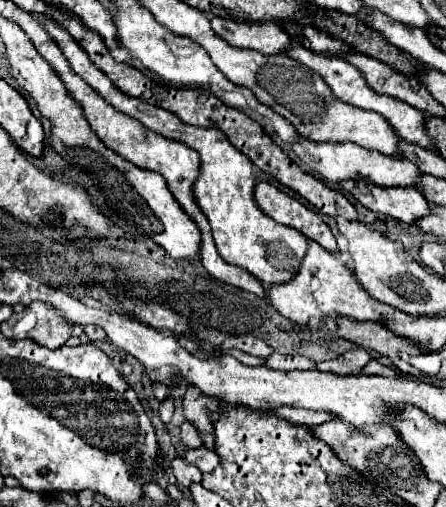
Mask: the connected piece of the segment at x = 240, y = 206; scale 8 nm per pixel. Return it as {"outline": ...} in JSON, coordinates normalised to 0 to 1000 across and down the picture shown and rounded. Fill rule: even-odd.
{"outline":[[[117,37],[99,41],[103,61],[117,69],[117,77],[130,85],[139,105],[148,108],[157,132],[179,148],[197,168],[211,172],[215,183],[224,183],[251,211],[265,219],[291,227],[296,235],[314,239],[323,250],[332,250],[345,262],[359,262],[363,270],[404,278],[448,302],[448,349],[435,361],[435,389],[448,404],[453,420],[466,428],[475,444],[475,464],[489,499],[502,515],[516,523],[547,527],[561,535],[574,550],[587,554],[587,562],[601,570],[610,562],[637,562],[655,554],[677,523],[677,511],[691,491],[691,471],[637,444],[619,444],[601,424],[587,420],[587,412],[574,404],[570,373],[574,373],[574,345],[565,337],[565,321],[547,302],[538,302],[520,282],[511,282],[511,270],[489,254],[457,254],[457,250],[430,250],[413,247],[395,227],[377,223],[372,215],[345,211],[318,195],[287,191],[269,176],[256,172],[256,164],[202,120],[197,105],[184,97],[184,89],[135,49],[126,49]]]}

